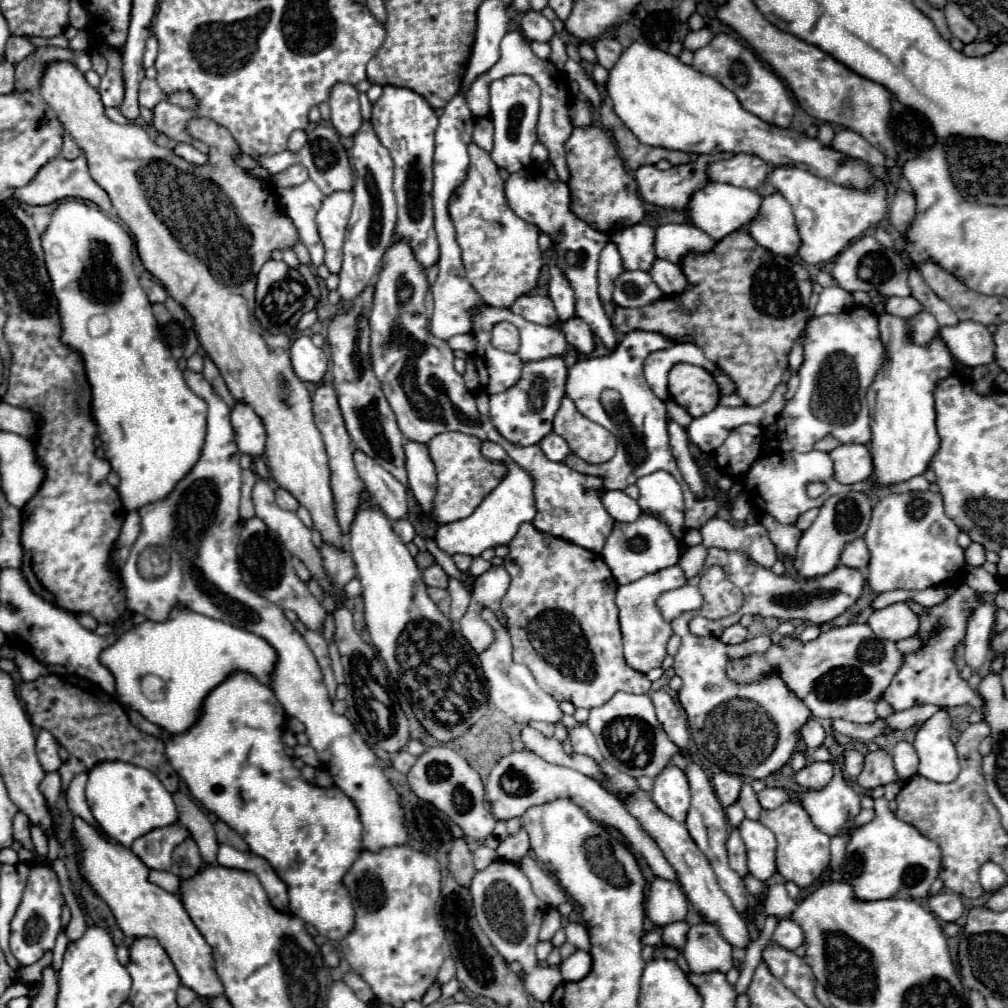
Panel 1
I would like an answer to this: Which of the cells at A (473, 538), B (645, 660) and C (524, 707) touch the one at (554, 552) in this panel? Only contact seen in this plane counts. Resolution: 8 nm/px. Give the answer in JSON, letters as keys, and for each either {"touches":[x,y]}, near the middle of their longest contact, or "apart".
{"A":{"touches":[518,530]},"B":{"touches":[622,642]},"C":{"touches":[528,668]}}

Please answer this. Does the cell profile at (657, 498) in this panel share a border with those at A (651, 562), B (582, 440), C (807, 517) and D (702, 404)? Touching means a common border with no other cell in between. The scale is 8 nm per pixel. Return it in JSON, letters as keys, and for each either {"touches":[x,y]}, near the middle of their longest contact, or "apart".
{"A":{"touches":[652,515]},"B":"apart","C":"apart","D":"apart"}

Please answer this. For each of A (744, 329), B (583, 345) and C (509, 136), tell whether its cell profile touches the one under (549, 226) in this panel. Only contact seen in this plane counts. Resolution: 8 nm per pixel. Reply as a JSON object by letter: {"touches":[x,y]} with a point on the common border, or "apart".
{"A":{"touches":[612,324]},"B":{"touches":[588,325]},"C":{"touches":[521,169]}}

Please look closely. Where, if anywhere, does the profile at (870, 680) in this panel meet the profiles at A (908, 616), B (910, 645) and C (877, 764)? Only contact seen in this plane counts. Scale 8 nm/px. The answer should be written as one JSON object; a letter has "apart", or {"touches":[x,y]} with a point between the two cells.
{"A":{"touches":[879,636]},"B":{"touches":[899,649]},"C":"apart"}

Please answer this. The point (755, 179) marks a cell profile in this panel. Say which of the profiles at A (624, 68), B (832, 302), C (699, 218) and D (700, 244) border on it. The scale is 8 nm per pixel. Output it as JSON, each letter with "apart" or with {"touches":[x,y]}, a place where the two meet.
{"A":{"touches":[754,155]},"B":"apart","C":{"touches":[733,185]},"D":"apart"}

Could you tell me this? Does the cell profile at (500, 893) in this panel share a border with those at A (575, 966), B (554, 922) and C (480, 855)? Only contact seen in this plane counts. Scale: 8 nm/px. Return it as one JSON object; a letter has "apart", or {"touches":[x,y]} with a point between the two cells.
{"A":{"touches":[560,974]},"B":{"touches":[541,926]},"C":{"touches":[488,865]}}

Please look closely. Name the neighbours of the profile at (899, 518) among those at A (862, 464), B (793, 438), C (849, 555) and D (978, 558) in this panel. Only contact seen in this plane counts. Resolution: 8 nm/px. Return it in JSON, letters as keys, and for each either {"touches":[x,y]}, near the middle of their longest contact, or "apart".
{"A":"apart","B":"apart","C":{"touches":[868,552]},"D":{"touches":[964,557]}}

